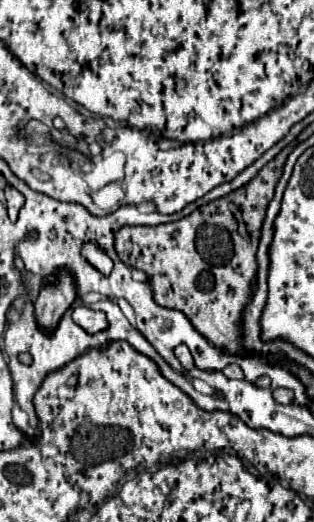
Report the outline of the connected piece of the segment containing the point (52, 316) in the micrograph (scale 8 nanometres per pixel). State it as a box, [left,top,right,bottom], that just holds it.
[34,271,76,333]

